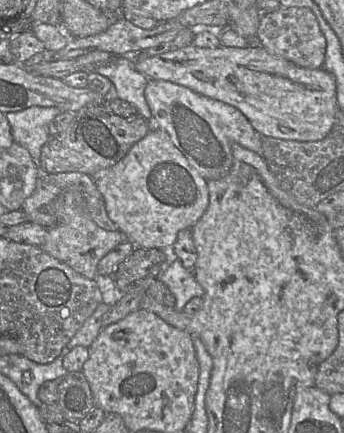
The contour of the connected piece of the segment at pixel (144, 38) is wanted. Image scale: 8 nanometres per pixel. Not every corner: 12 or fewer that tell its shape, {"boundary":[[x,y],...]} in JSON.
{"boundary":[[123,17],[108,29],[70,38],[53,61],[93,50],[136,55],[171,40],[186,27],[177,21],[142,29]]}

